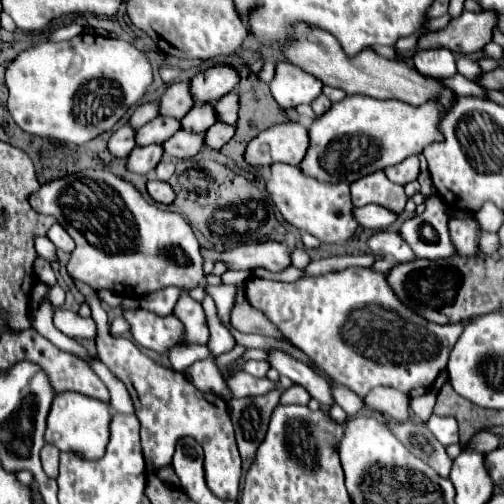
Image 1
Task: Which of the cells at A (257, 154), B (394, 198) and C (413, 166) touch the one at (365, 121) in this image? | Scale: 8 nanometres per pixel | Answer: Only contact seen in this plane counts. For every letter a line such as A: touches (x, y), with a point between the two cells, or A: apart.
A: touches (307, 149)
B: touches (366, 174)
C: touches (401, 161)

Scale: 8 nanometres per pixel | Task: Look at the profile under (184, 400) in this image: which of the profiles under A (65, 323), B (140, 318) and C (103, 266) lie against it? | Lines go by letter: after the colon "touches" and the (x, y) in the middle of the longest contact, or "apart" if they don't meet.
A: touches (96, 327)
B: touches (136, 343)
C: touches (87, 284)

